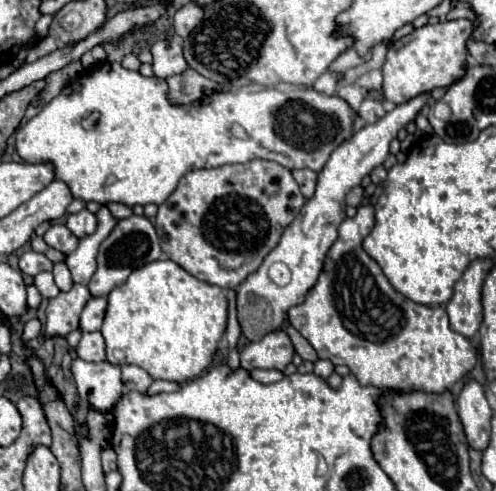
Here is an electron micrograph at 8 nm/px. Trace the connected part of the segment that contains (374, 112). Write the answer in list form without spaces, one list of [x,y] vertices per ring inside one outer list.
[[[365,98],[363,104],[361,104],[361,108],[359,108],[359,116],[365,118],[371,124],[371,122],[377,122],[379,118],[385,116],[385,108],[383,108],[383,104],[379,100]]]

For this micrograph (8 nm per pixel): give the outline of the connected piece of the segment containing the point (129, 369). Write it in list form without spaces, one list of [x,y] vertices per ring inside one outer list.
[[[119,366],[121,376],[123,376],[123,384],[127,390],[135,390],[135,392],[145,392],[153,378],[139,366]]]

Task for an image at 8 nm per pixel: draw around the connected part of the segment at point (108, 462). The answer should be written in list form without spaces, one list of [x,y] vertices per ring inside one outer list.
[[[109,446],[109,448],[103,450],[103,472],[109,474],[109,472],[115,470],[115,468],[117,468],[117,454],[115,454],[115,450]]]

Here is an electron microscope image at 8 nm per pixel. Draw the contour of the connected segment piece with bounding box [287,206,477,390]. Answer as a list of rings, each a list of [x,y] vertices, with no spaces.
[[[359,206],[353,218],[345,218],[339,224],[339,238],[329,248],[315,286],[307,292],[301,304],[289,308],[287,316],[299,316],[299,334],[315,348],[321,360],[345,364],[363,386],[421,386],[421,390],[447,390],[473,370],[477,352],[465,336],[449,328],[449,318],[443,306],[417,304],[389,284],[379,264],[361,246],[373,226],[373,206]]]

